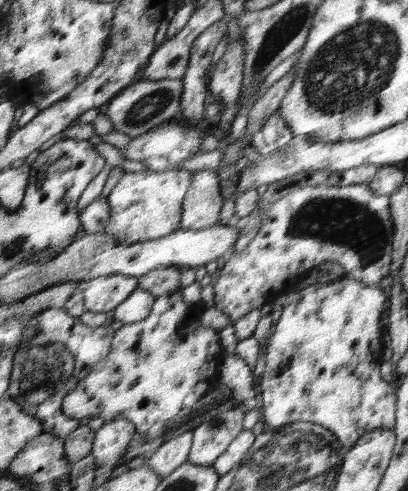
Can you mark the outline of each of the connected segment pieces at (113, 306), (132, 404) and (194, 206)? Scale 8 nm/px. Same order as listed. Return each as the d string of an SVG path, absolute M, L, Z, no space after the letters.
M115 274L86 283L81 296L87 311L107 313L119 309L140 288L139 277Z
M182 267L183 288L157 297L149 318L118 329L109 358L96 365L65 398L63 409L70 417L103 418L108 423L128 419L136 423L137 437L127 453L127 462L147 454L148 434L158 422L172 420L221 382L221 366L227 357L221 330L206 328L200 319L207 308L190 306L184 298L183 289L196 282L198 269Z
M196 171L196 182L184 206L183 230L210 230L221 225L224 196L217 171Z

